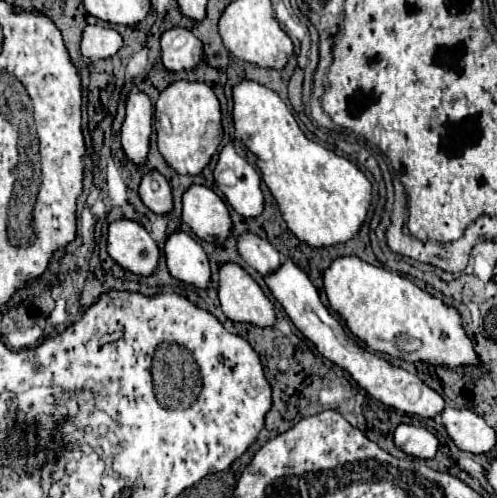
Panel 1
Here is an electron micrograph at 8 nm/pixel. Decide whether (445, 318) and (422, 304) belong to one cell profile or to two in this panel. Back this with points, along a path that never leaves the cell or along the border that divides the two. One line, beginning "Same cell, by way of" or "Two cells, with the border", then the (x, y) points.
Same cell, by way of (432, 315)

